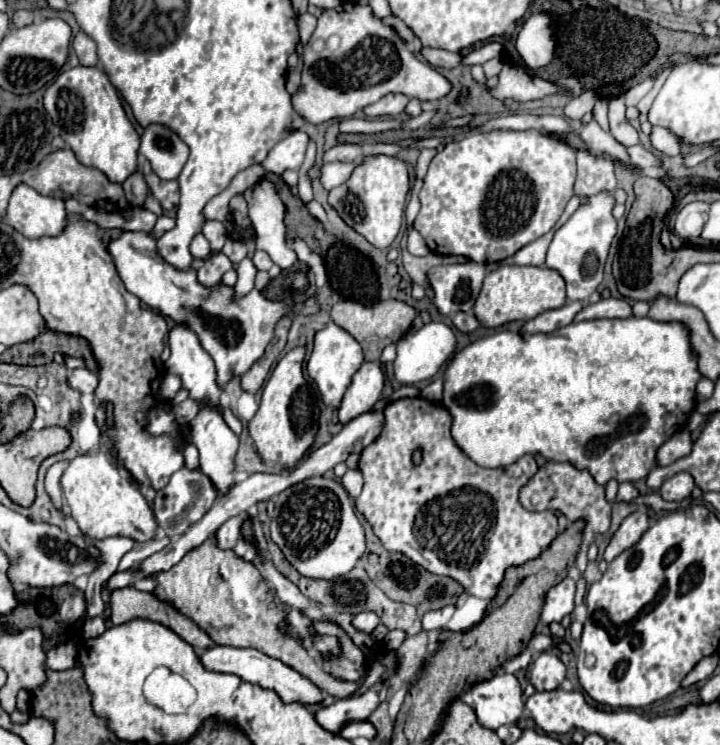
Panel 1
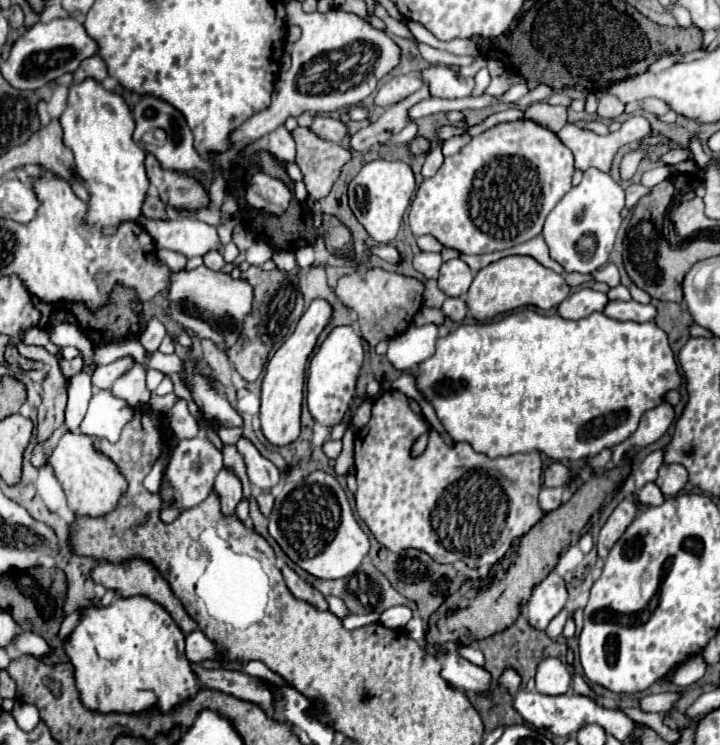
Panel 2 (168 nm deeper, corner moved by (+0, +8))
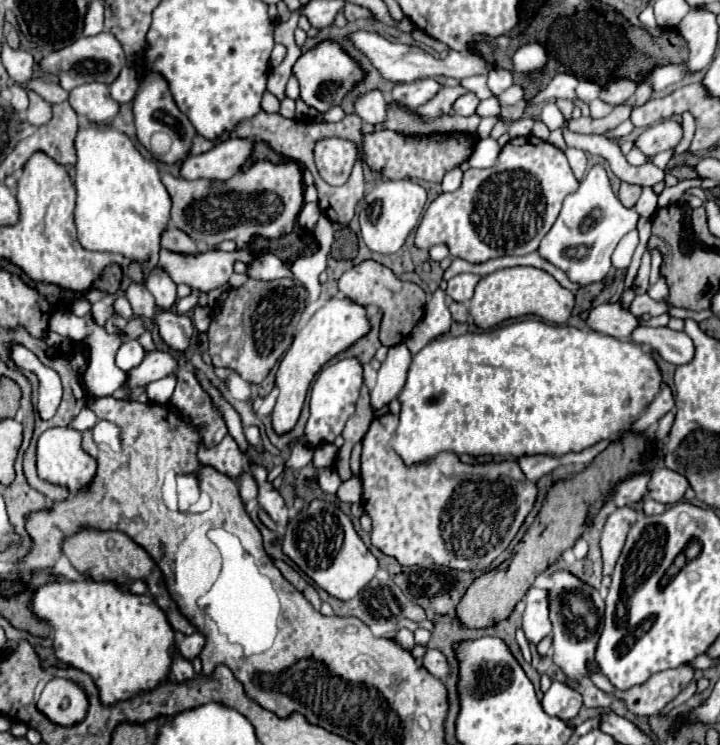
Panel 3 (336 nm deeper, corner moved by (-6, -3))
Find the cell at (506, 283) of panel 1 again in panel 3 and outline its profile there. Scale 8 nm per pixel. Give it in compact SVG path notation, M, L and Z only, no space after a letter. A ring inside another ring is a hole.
M509 267L499 269L479 281L475 295L469 303L469 313L479 329L491 329L507 319L517 319L523 315L537 315L551 323L565 323L575 305L571 291L561 287L549 273L537 267Z

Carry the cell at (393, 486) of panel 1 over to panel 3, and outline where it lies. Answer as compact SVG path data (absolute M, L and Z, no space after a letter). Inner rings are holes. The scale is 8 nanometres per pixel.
M385 413L373 419L363 437L361 453L361 481L363 481L363 509L373 521L371 543L389 557L395 557L405 567L441 565L457 571L485 571L509 547L519 527L527 519L537 499L537 485L525 477L517 459L487 461L467 465L455 453L443 451L429 461L407 467L391 447L391 435L399 425L399 415Z

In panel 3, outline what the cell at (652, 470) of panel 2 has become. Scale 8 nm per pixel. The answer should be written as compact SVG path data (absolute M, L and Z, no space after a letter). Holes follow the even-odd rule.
M633 475L633 477L625 479L623 483L617 485L611 499L617 503L617 507L625 507L625 505L641 501L647 495L649 479L651 479L651 475Z

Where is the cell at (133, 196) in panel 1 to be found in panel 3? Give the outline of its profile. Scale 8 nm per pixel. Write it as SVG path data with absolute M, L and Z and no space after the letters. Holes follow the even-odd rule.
M167 227L167 231L163 231L161 247L169 249L169 251L177 251L177 253L195 253L197 251L195 243L177 227Z

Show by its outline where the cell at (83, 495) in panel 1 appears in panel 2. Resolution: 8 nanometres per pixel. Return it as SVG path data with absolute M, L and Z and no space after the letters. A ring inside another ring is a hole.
M67 430L49 454L49 464L53 468L55 478L65 490L69 508L81 516L109 514L117 506L117 500L121 498L123 490L127 488L125 478L117 472L117 468L113 468L113 462L107 456L101 456L101 452L93 448L91 438L87 434Z

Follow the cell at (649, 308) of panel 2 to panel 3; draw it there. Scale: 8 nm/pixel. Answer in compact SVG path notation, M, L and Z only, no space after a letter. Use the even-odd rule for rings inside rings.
M639 325L631 333L631 339L635 343L657 349L659 355L673 365L683 365L693 359L693 341L685 333L673 331L669 327Z

